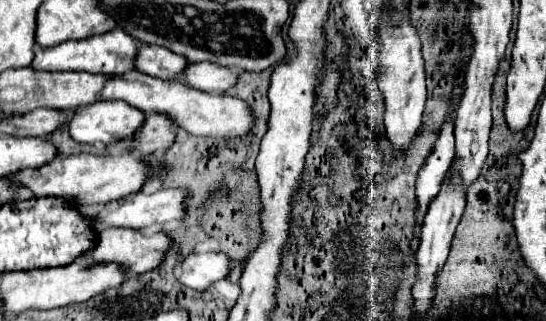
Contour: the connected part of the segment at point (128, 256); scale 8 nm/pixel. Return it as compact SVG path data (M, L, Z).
M110 228L110 230L100 230L98 232L98 242L96 246L84 254L84 258L88 260L88 264L100 264L100 262L118 262L122 264L128 272L134 274L142 274L146 270L154 270L162 264L166 252L172 248L174 240L158 230L154 234L142 234L140 230L134 228Z

